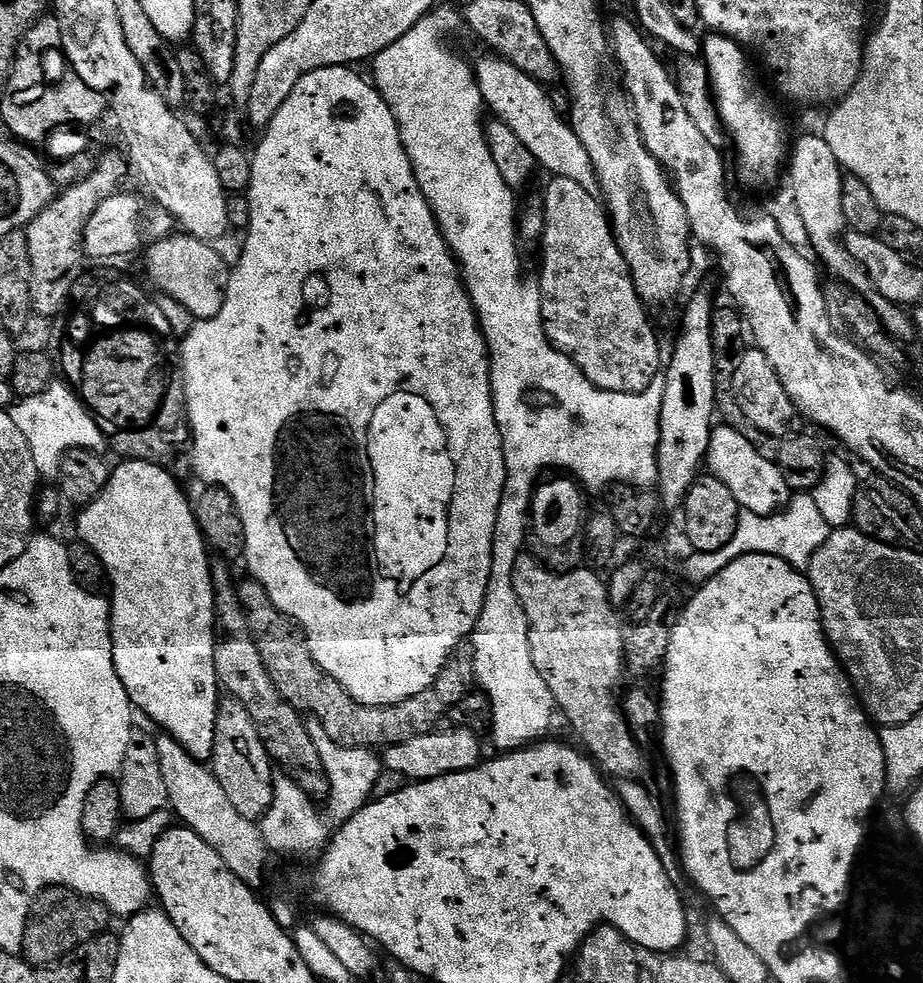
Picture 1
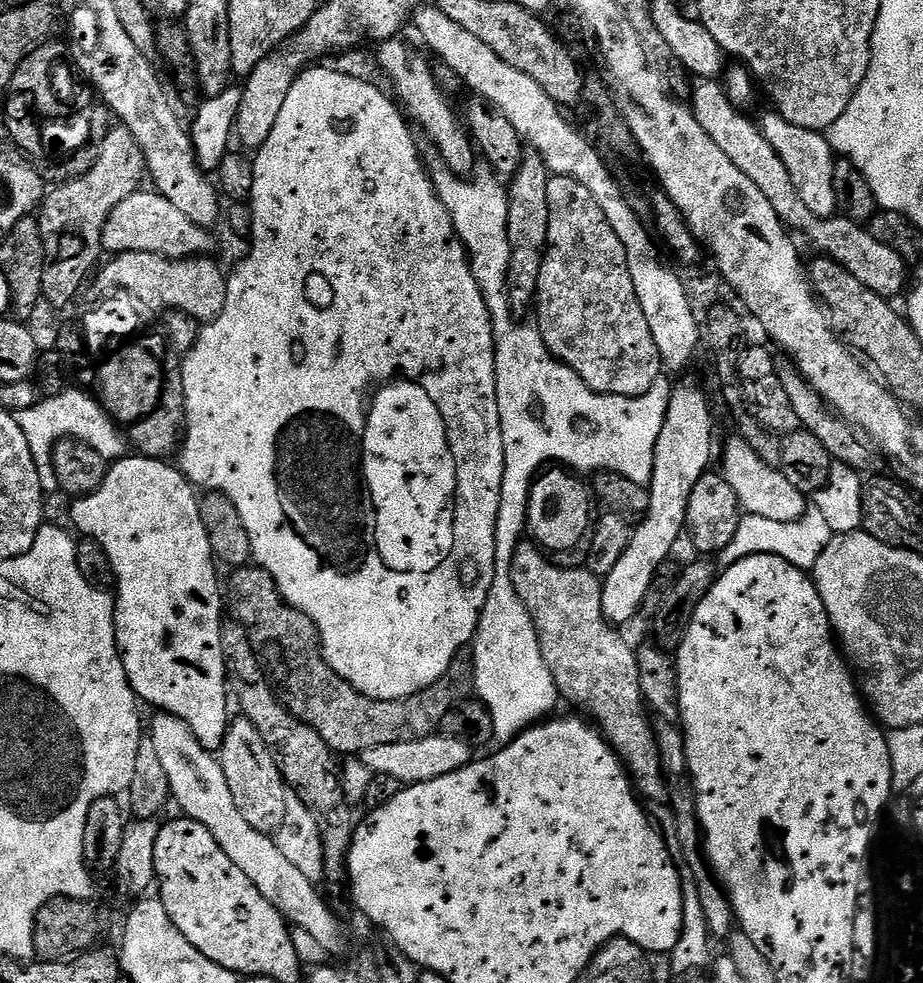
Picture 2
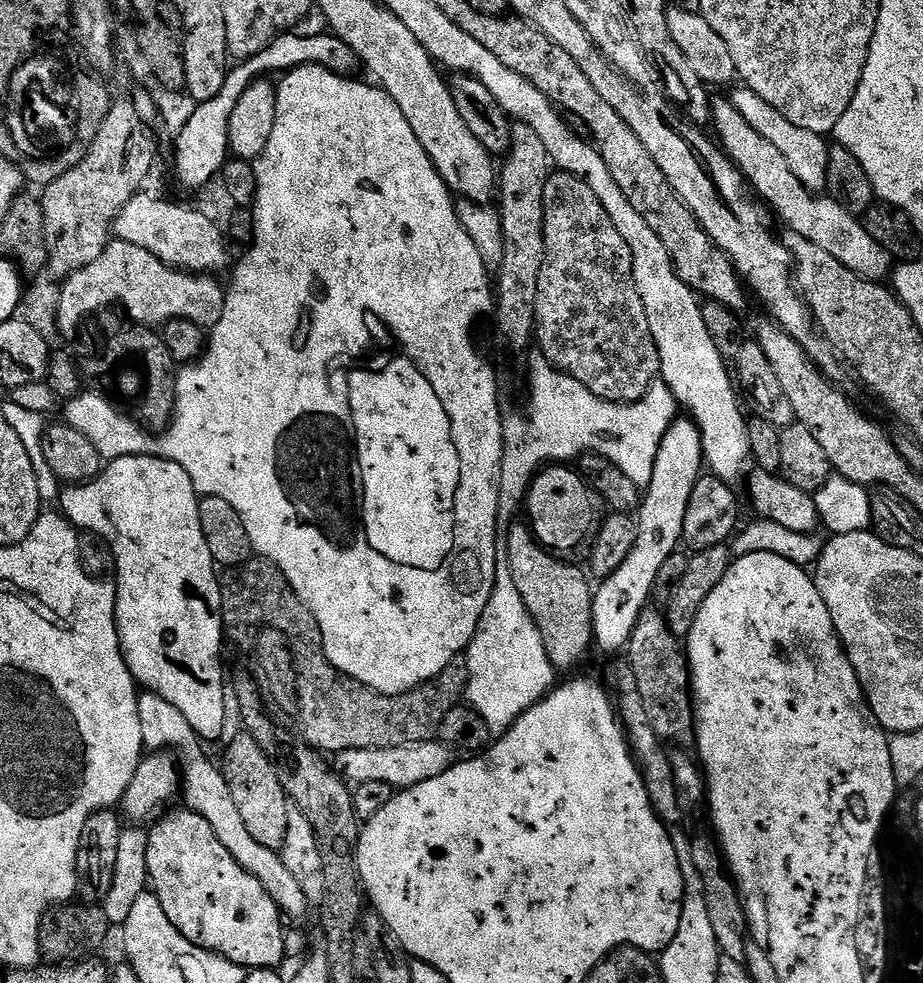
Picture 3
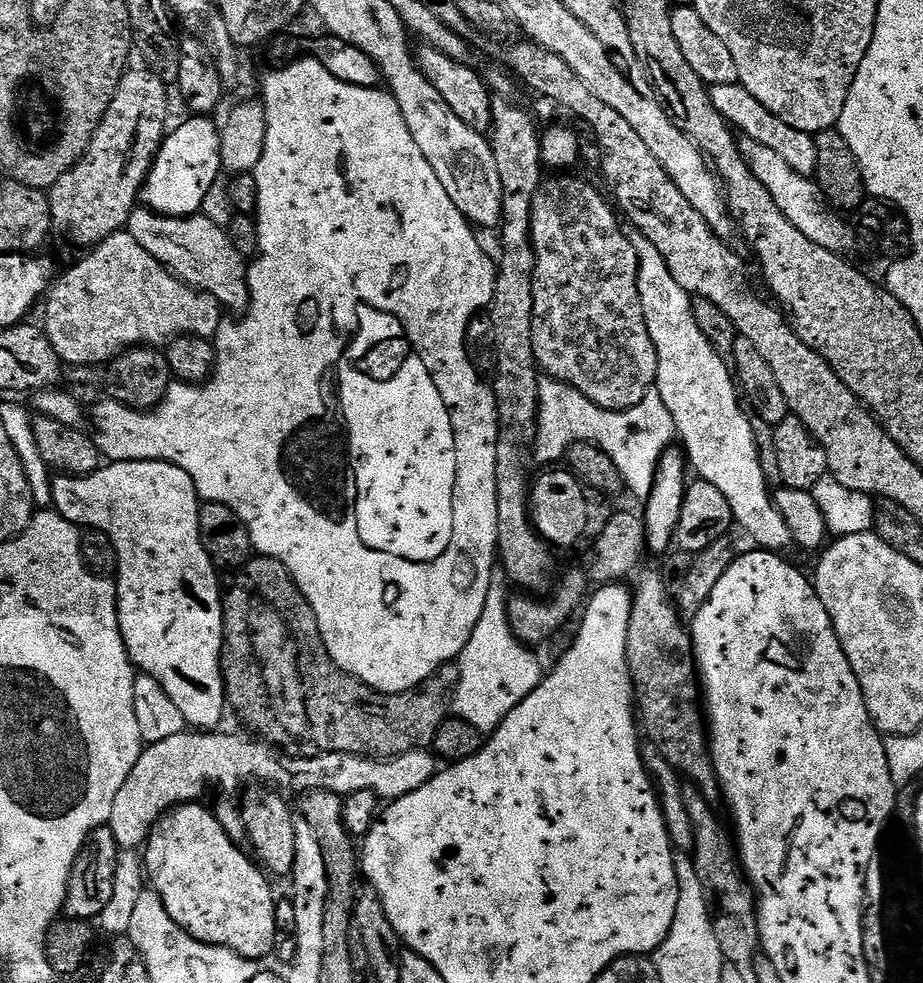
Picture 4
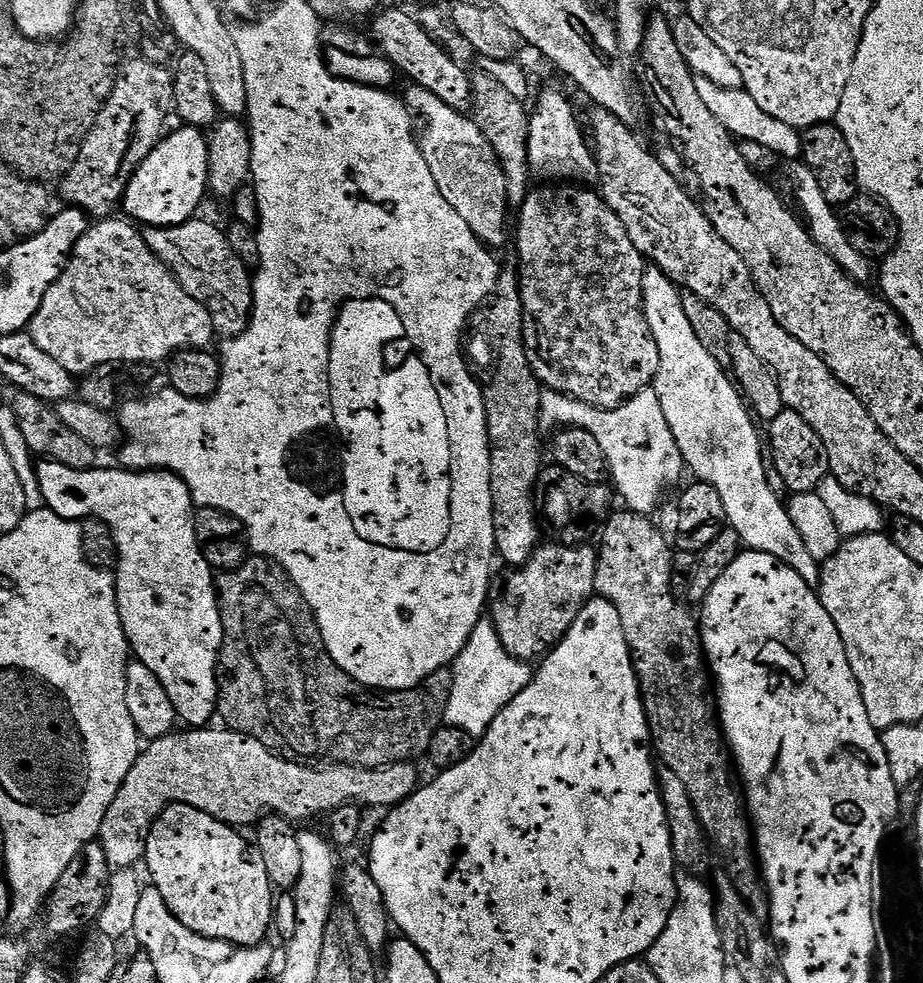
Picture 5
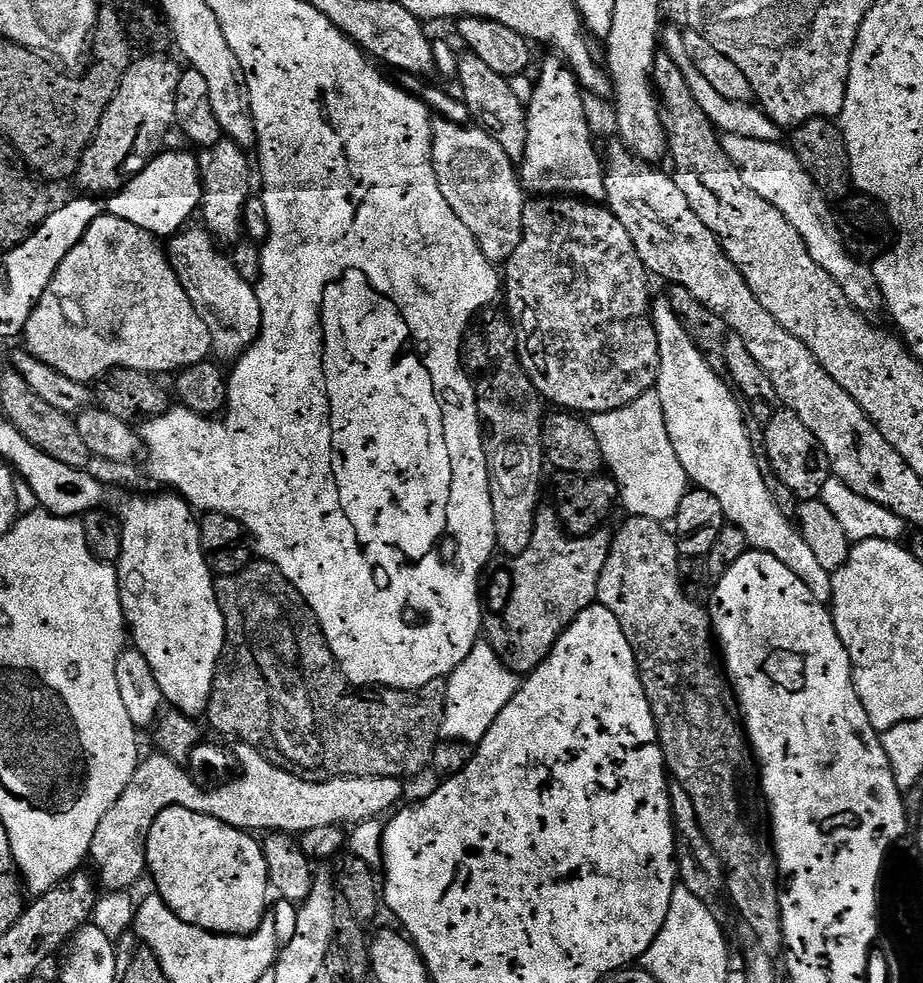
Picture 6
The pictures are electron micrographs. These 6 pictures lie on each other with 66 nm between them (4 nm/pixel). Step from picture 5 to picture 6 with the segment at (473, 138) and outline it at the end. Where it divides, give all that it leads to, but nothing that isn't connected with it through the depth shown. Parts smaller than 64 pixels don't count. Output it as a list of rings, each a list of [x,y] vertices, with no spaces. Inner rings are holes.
[[[436,118],[432,121],[432,165],[434,174],[438,178],[438,190],[442,190],[442,198],[462,218],[466,230],[474,234],[474,242],[486,254],[486,258],[493,264],[503,265],[518,250],[518,242],[522,242],[522,218],[526,203],[526,189],[520,182],[517,165],[508,157],[506,150],[498,146],[494,137],[479,126],[465,126],[454,122]]]

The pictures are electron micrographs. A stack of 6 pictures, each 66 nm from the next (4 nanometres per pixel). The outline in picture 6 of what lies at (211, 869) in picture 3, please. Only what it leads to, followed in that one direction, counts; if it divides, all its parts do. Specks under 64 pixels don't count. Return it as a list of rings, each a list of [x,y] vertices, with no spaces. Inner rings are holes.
[[[167,808],[158,814],[158,818],[154,818],[154,826],[150,826],[148,831],[144,854],[146,857],[147,875],[149,877],[152,875],[152,880],[156,883],[155,891],[164,899],[166,906],[170,906],[173,914],[178,918],[182,918],[182,922],[207,932],[216,932],[219,936],[248,936],[254,930],[258,930],[260,923],[266,919],[267,912],[264,911],[268,908],[268,896],[270,897],[268,867],[266,866],[266,858],[264,857],[261,841],[253,833],[244,832],[241,828],[235,828],[226,822],[218,822],[218,818],[210,818],[206,814],[198,814],[194,810]]]

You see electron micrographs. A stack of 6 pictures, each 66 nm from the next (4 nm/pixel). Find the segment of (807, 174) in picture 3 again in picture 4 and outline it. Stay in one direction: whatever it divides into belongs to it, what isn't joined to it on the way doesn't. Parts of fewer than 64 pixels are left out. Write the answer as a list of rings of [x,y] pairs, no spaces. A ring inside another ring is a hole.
[[[738,82],[714,84],[711,85],[710,91],[714,110],[718,110],[718,114],[722,114],[722,118],[728,121],[740,136],[749,136],[754,142],[775,150],[798,174],[809,178],[815,177],[818,150],[813,133],[794,130],[794,126],[786,126],[786,122],[782,122],[782,118],[770,114],[770,110],[766,110],[766,106],[762,106],[762,102],[758,102],[758,98],[754,98],[754,94],[750,94],[750,90],[746,90]]]

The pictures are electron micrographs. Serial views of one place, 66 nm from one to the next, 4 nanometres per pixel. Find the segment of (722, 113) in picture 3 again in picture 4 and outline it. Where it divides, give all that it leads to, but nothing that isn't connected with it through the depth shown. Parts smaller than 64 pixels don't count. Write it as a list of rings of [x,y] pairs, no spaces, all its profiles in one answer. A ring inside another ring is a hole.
[[[740,136],[738,143],[742,158],[746,158],[754,178],[758,178],[762,186],[766,186],[770,198],[774,198],[774,203],[778,205],[778,210],[782,210],[782,214],[786,214],[786,219],[801,234],[806,234],[810,242],[822,246],[822,250],[830,250],[837,254],[849,254],[848,252],[858,248],[855,227],[849,221],[847,224],[844,221],[847,219],[839,211],[830,210],[830,205],[824,198],[824,191],[815,179],[798,174],[775,150],[754,142],[749,136]]]

